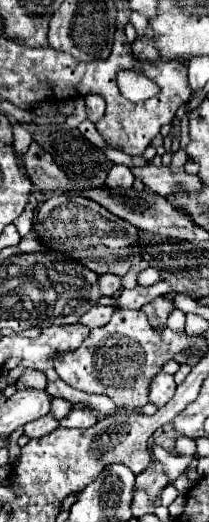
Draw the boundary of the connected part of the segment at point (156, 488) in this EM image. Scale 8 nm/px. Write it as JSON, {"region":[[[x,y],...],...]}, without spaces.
{"region":[[[156,463],[154,467],[148,467],[146,471],[142,471],[142,473],[136,477],[134,493],[140,489],[140,491],[144,491],[144,493],[150,497],[150,501],[154,503],[156,497],[158,497],[158,493],[166,487],[166,483],[168,483],[168,479],[164,477],[162,465]]]}

